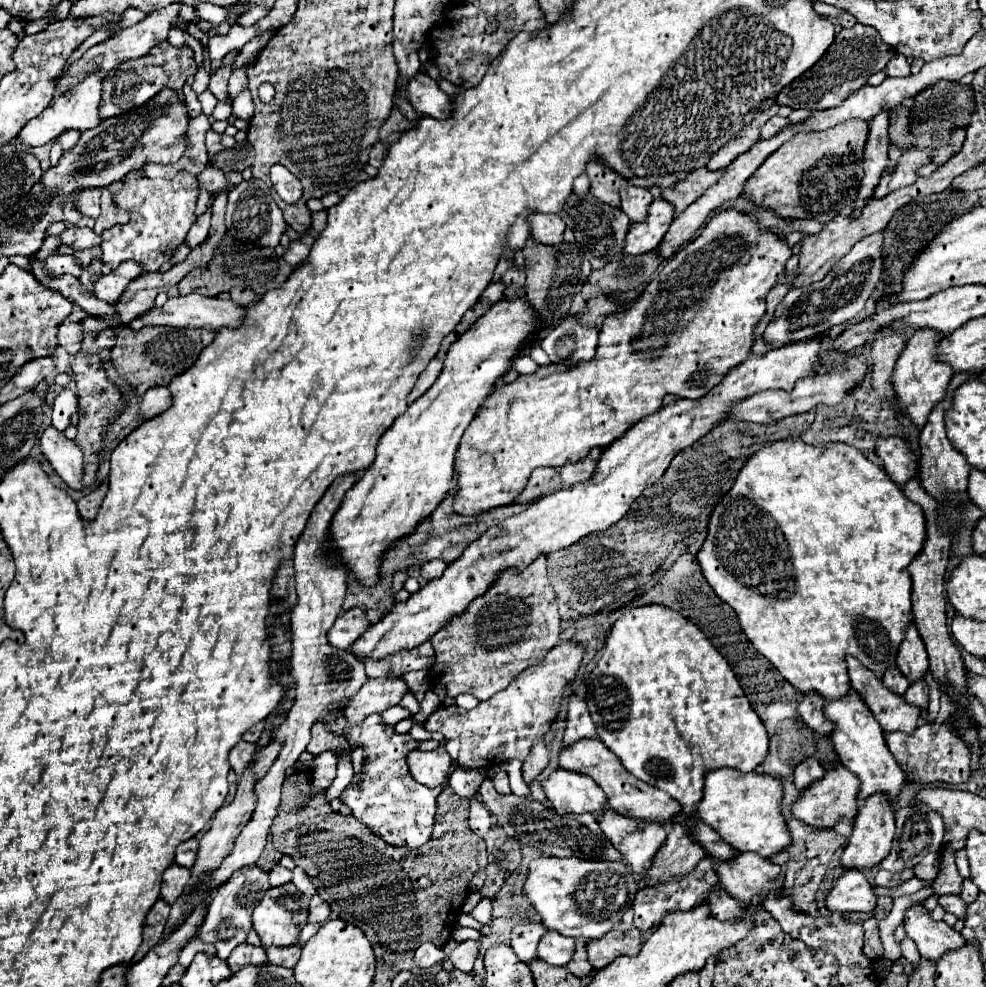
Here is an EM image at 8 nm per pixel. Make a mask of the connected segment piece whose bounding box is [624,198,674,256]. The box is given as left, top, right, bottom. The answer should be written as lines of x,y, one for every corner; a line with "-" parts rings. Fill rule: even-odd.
654,198
646,214
646,220
630,226
624,254
638,256
654,250
662,242
672,220
674,220
674,206
670,206
662,198

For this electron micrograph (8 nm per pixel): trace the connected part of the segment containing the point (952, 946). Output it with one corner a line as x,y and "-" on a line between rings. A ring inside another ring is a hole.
916,904
906,910
904,920
908,938
912,938
926,960
936,962
938,956
944,956
950,950
958,950
964,946
964,938
950,928
946,922
936,922
930,918
930,912
924,910
922,904

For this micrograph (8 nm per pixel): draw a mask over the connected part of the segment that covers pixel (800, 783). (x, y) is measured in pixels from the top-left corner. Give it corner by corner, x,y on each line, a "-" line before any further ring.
808,758
794,770
794,786
796,786
796,790
802,792
810,784
814,784
814,780
822,780
824,774
826,774
826,770
820,766
820,762
816,758

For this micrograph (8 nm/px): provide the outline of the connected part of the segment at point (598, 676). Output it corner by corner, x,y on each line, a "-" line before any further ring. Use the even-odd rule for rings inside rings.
652,604
652,606
628,606
626,614
612,626
608,638
606,638
606,646
602,650
602,658
598,662
598,666
594,668
594,672
590,674
588,680
588,692
586,692
586,704
590,710
590,716
598,728
598,738
606,744
608,750
612,750
624,764
624,768
636,776
638,780
652,784
660,790
664,790
666,794
670,794
674,800
678,800
684,808
686,814
692,814
698,800
702,800
702,788
704,788
704,776
706,772
718,770
718,768
734,768
738,772
752,772
756,766
760,766
766,760
768,754
768,732
764,722
760,720
760,716
752,710
748,698
744,696
744,690
740,688
738,678
734,676
732,668
728,666
728,662
724,660
724,656
710,644
710,640
700,632
700,628
696,624
692,624
690,620
686,620
682,614
664,608
660,604

